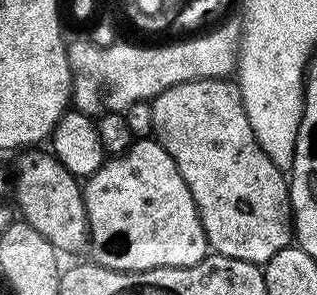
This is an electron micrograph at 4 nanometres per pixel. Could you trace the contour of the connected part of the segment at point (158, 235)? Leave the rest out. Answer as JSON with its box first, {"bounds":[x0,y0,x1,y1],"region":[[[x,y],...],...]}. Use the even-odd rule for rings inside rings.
{"bounds":[83,138,210,271],"region":[[[138,138],[129,146],[127,153],[106,158],[100,169],[84,180],[83,194],[85,196],[85,213],[89,222],[89,246],[87,251],[88,254],[93,254],[90,255],[92,262],[96,263],[98,267],[106,267],[108,271],[150,271],[160,267],[190,267],[198,263],[200,259],[204,259],[210,250],[201,218],[197,212],[197,206],[191,197],[191,189],[187,189],[187,181],[183,181],[179,169],[175,169],[175,161],[171,161],[171,153],[167,153],[167,149],[163,149],[163,145],[157,142],[156,138]]]}

